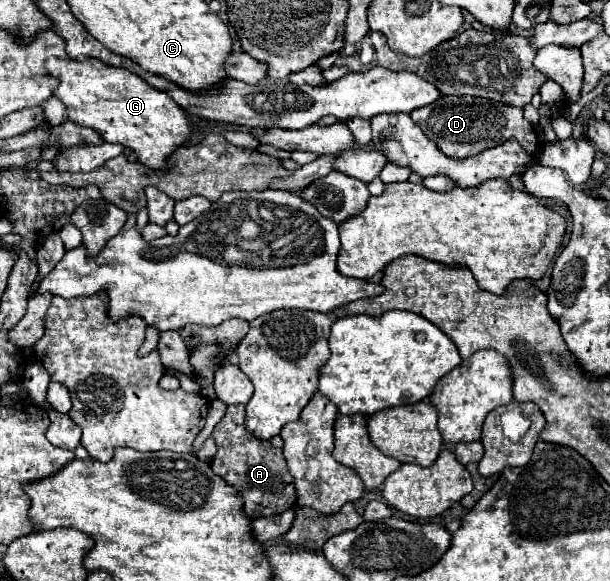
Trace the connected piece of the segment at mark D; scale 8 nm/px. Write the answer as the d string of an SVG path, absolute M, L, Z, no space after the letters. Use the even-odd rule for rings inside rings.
M445 95L431 105L415 109L411 119L421 127L421 131L447 155L453 159L473 157L489 147L497 147L509 139L517 139L531 155L537 155L541 143L533 125L523 117L523 109L513 109L513 105L501 105L499 101L485 101L479 97L453 97Z

